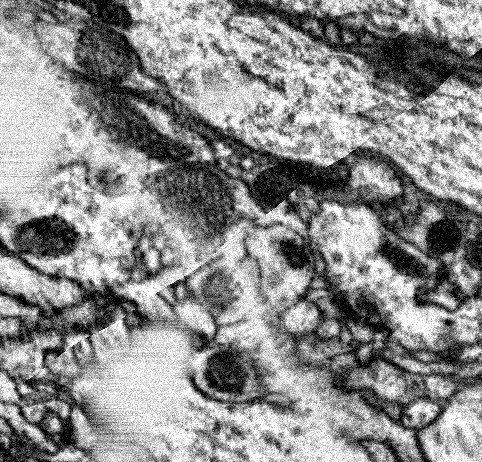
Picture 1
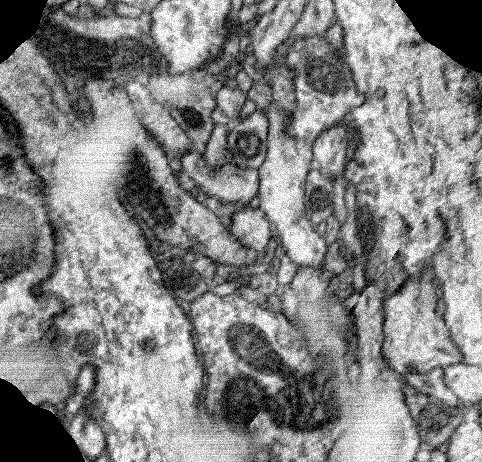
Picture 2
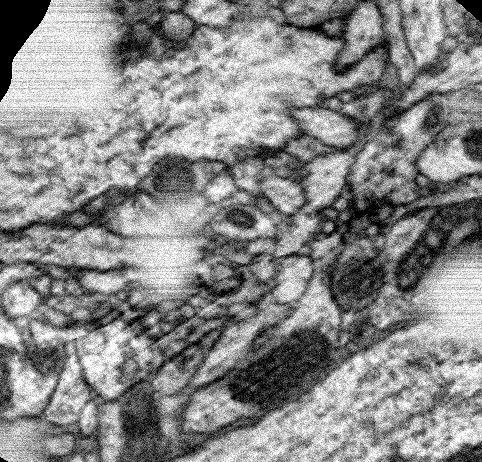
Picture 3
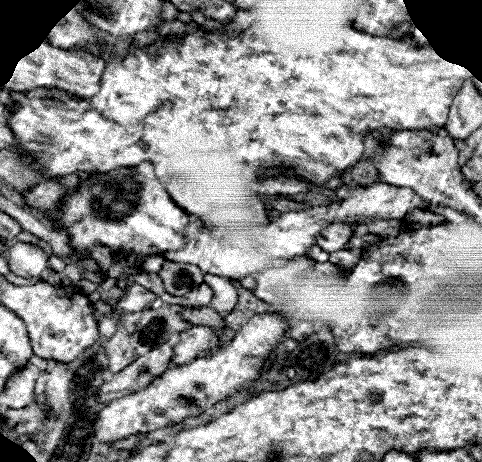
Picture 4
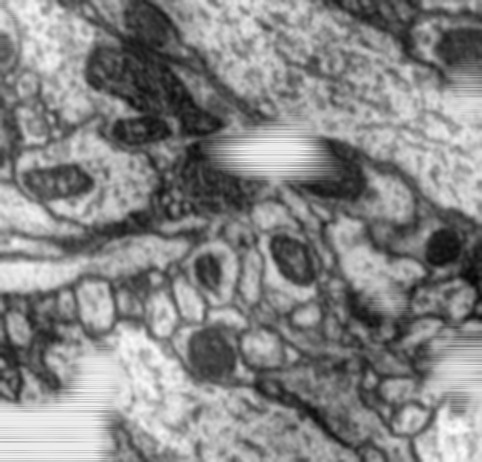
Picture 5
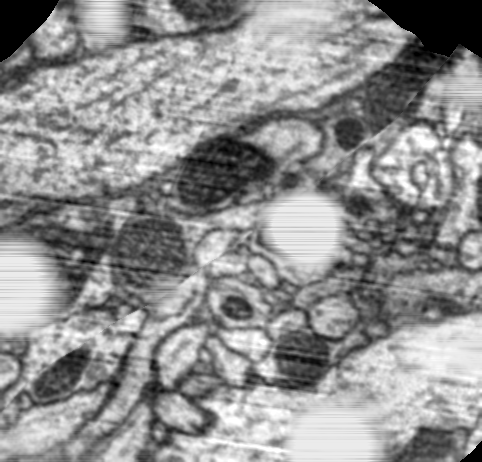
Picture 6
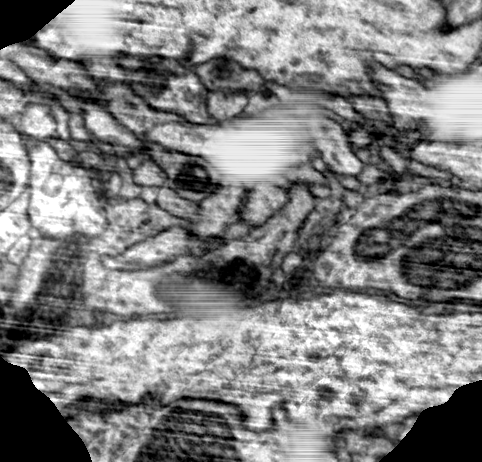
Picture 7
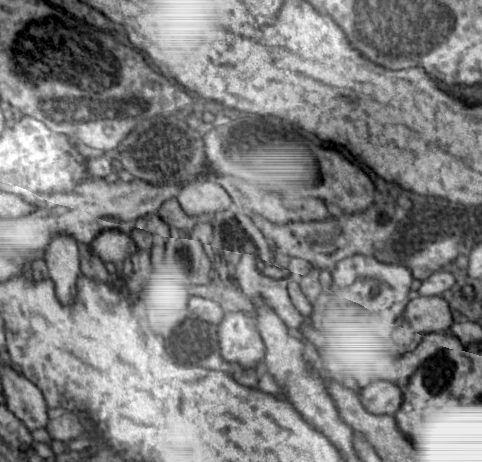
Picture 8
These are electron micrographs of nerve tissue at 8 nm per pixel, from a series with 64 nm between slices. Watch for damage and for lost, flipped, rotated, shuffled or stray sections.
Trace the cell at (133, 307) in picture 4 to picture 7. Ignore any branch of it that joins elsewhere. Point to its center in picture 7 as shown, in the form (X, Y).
(148, 174)

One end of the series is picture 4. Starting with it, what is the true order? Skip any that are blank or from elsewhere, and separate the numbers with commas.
4, 2, 7, 3, 8, 6, 5, 1

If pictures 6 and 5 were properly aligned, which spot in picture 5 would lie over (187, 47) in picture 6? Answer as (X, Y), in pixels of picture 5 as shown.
(404, 71)

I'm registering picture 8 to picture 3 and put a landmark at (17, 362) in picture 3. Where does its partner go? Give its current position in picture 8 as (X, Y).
(461, 387)

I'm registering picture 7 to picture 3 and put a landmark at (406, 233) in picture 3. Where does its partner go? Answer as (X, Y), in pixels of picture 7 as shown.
(380, 210)

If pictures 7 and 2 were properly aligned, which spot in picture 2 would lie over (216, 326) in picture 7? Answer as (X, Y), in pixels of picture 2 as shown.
(114, 219)

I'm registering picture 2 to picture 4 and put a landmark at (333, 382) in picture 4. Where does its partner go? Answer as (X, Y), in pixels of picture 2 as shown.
(162, 303)

